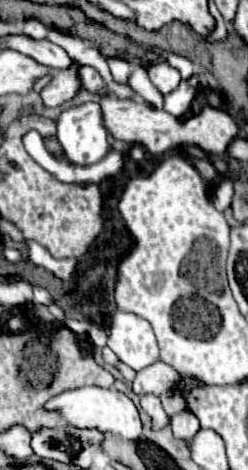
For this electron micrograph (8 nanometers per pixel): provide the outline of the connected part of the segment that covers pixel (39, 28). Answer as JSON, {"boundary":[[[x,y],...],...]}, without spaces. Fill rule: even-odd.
{"boundary":[[[24,19],[22,21],[22,33],[34,39],[46,39],[46,25],[38,19]]]}

